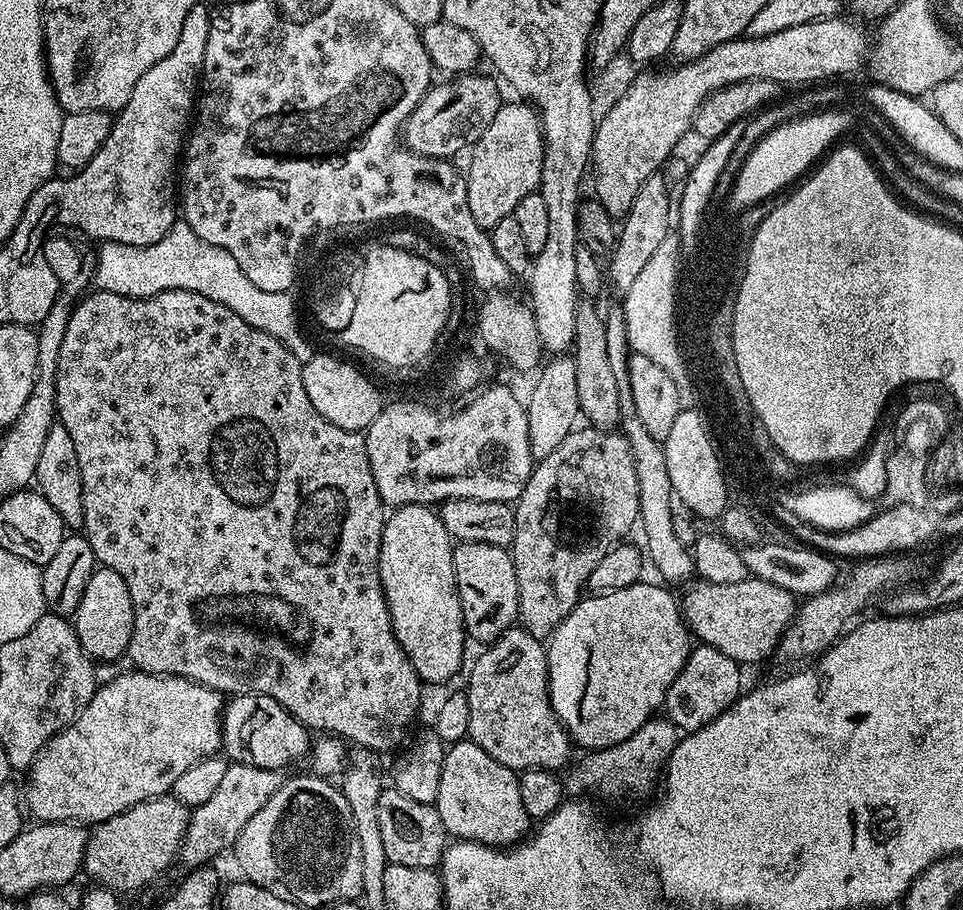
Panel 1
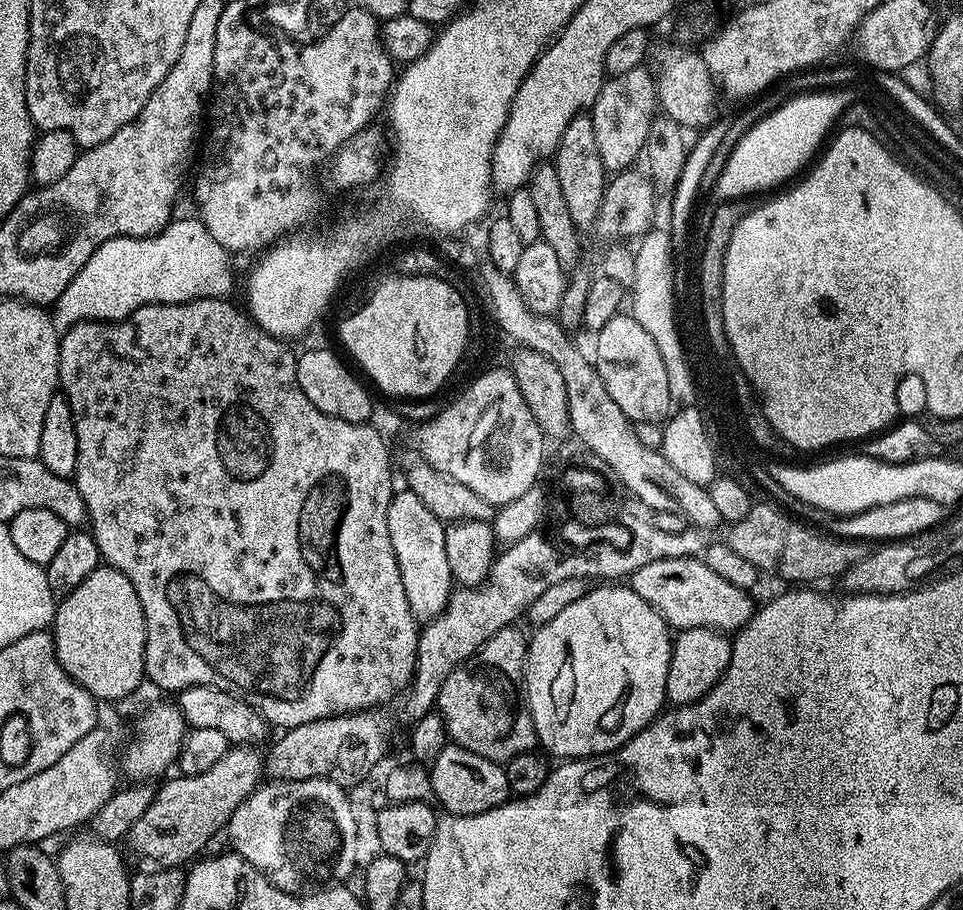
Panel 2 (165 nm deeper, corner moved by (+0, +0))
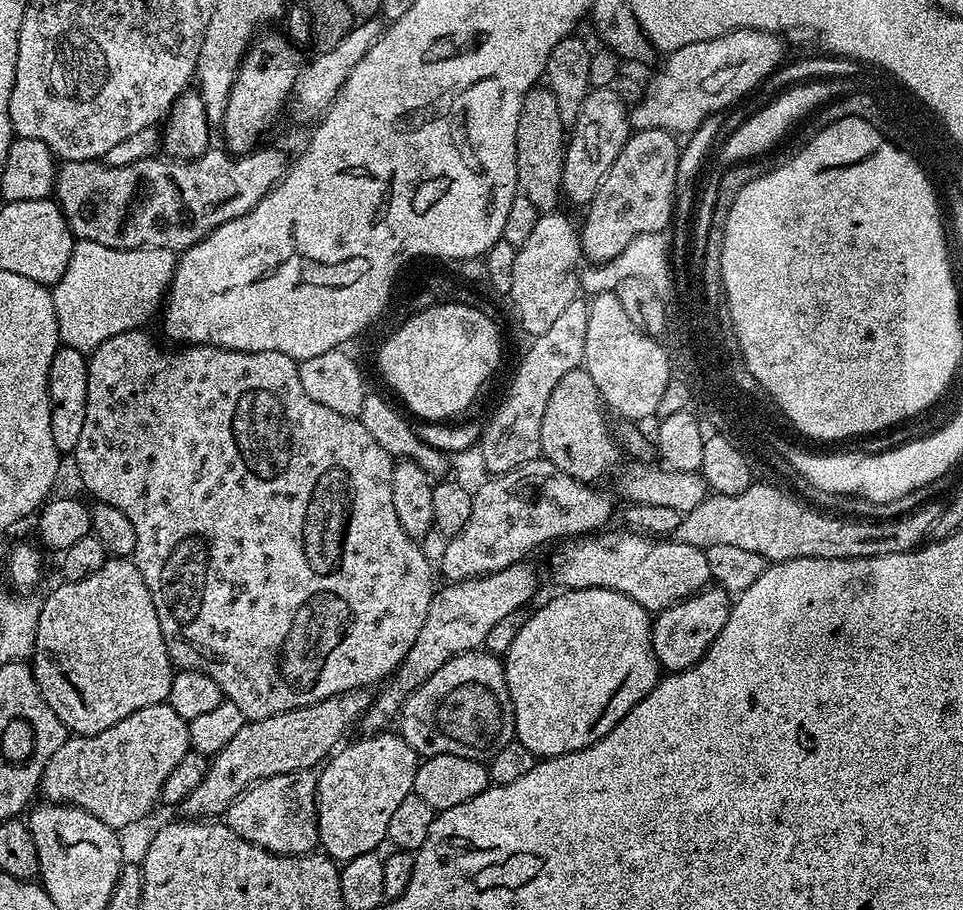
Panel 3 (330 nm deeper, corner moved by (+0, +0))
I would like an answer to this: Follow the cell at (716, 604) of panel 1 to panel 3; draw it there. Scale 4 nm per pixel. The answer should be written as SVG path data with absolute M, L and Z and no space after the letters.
M609 530L578 538L552 560L552 580L564 590L605 588L626 594L649 614L674 606L709 587L712 575L703 548L686 546L674 538L653 538L631 530L615 536Z

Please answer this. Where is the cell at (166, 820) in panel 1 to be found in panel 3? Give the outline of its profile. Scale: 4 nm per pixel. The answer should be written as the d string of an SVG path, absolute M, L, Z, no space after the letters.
M364 690L343 692L317 704L302 706L298 710L286 710L270 718L245 722L242 730L238 730L238 734L230 738L226 747L211 757L208 773L184 800L183 815L188 818L223 817L228 807L259 780L287 772L315 769L331 757L337 745L345 739L343 736L351 730L352 723L355 720L357 723L368 711L368 694Z

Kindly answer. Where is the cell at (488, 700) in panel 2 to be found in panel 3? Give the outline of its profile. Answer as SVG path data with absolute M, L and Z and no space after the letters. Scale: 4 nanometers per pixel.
M483 650L461 652L460 655L450 658L404 699L398 717L399 724L399 736L415 750L417 757L454 754L458 758L491 761L498 750L516 740L516 715L504 673L504 660Z

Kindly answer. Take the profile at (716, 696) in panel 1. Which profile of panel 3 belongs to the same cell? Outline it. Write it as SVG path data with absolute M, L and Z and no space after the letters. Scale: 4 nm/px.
M709 586L695 596L688 596L674 606L655 613L652 620L652 645L656 661L665 673L681 672L694 666L708 653L708 647L722 634L726 618L730 618L733 597L725 588Z

